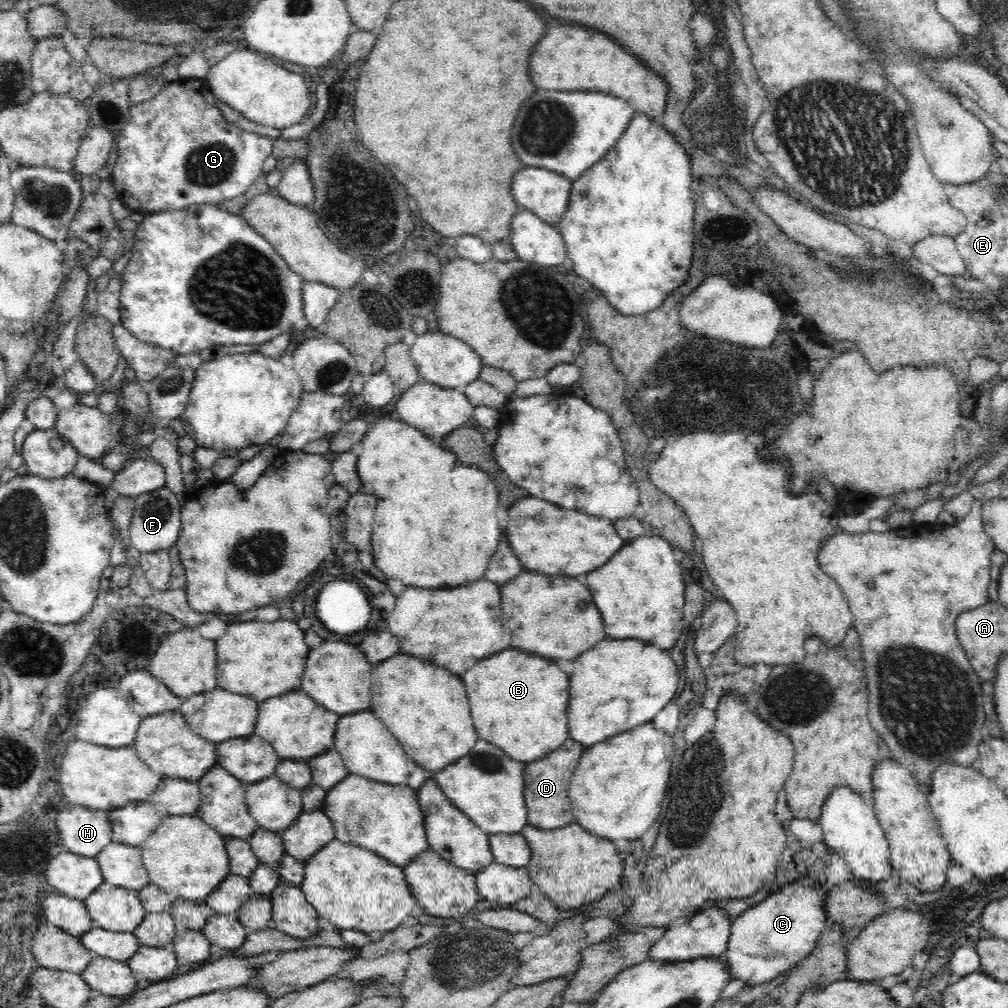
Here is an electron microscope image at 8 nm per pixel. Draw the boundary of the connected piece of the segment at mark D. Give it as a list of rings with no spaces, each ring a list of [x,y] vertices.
[[[570,738],[570,740],[566,740],[566,744],[562,748],[554,750],[552,754],[548,754],[536,762],[526,763],[524,797],[528,809],[527,824],[540,827],[545,831],[551,831],[575,822],[572,818],[572,806],[568,799],[568,790],[572,774],[580,762],[582,752],[584,752],[584,748]]]

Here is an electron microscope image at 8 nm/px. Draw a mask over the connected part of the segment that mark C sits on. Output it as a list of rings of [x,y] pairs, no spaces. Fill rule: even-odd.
[[[798,883],[787,884],[780,890],[770,893],[762,902],[742,912],[732,921],[727,950],[722,955],[731,978],[740,979],[750,985],[769,983],[780,973],[788,972],[808,956],[820,935],[828,927],[824,900],[826,900],[826,893],[822,889],[822,884],[809,887]]]

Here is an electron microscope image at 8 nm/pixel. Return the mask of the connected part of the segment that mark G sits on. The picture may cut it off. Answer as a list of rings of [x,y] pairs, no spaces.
[[[179,79],[168,83],[160,89],[160,92],[153,96],[150,100],[145,100],[140,104],[131,104],[130,118],[128,122],[121,128],[118,133],[115,133],[115,146],[117,150],[117,161],[113,168],[110,180],[113,183],[114,190],[117,192],[118,197],[122,200],[123,204],[131,210],[139,211],[140,213],[159,213],[162,211],[175,211],[183,208],[188,208],[192,204],[213,204],[217,205],[224,200],[232,200],[236,196],[244,194],[262,174],[262,164],[273,151],[273,140],[266,136],[254,132],[247,132],[236,124],[229,122],[222,117],[222,113],[216,107],[216,97],[210,90],[208,83],[205,79]]]

